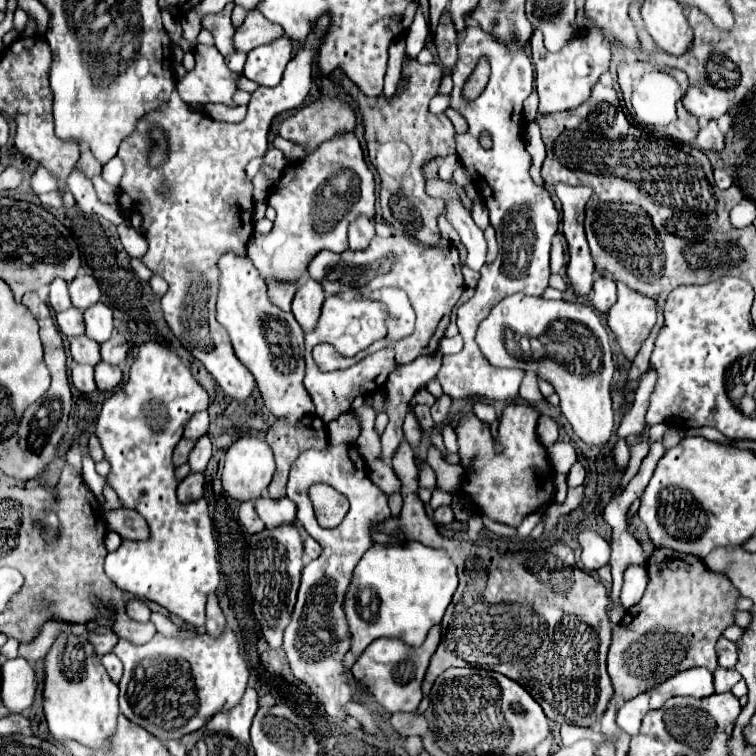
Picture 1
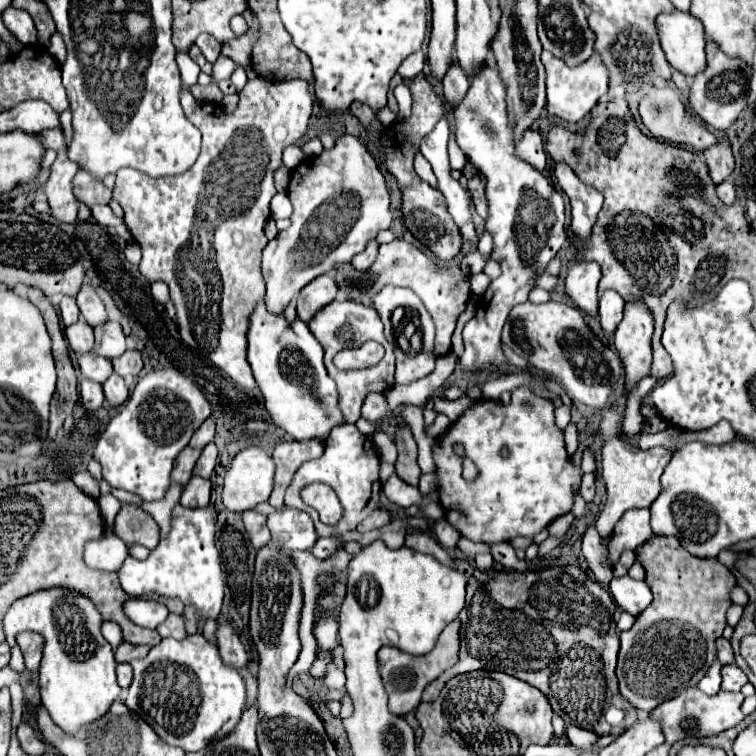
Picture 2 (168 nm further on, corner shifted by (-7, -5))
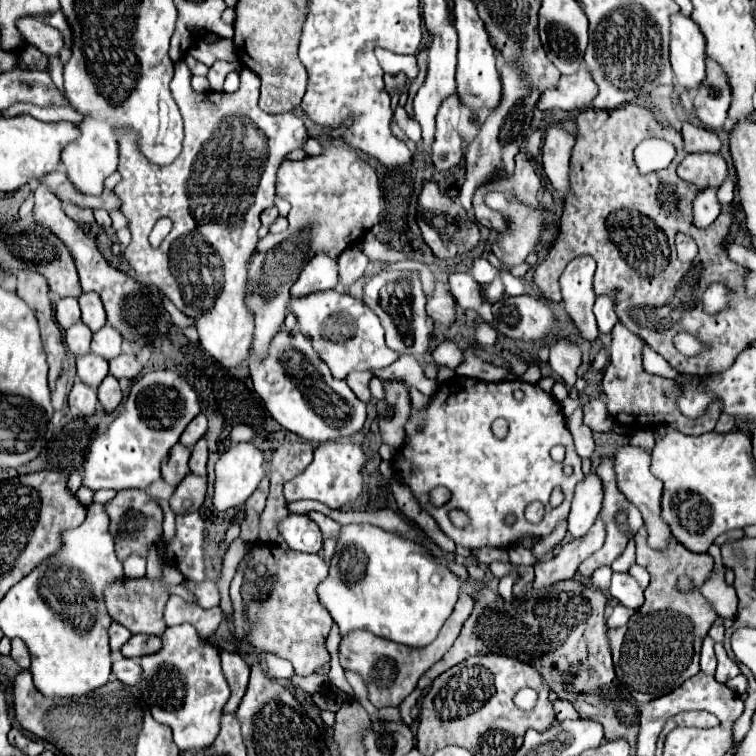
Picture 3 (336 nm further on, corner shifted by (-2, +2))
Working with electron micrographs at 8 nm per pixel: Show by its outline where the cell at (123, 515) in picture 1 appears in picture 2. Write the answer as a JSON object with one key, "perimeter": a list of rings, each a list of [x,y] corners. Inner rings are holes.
{"perimeter":[[[124,505],[116,515],[116,535],[126,543],[140,543],[150,551],[160,543],[160,527],[158,523],[134,505]]]}

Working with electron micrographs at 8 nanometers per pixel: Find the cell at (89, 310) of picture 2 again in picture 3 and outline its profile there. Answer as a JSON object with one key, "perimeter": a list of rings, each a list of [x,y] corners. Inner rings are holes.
{"perimeter":[[[81,294],[79,306],[81,306],[81,322],[89,326],[91,332],[97,332],[99,328],[105,326],[105,310],[97,294]]]}

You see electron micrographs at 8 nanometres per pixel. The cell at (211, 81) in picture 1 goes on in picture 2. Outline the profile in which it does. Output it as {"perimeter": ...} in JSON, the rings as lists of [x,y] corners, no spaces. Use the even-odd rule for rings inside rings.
{"perimeter":[[[220,55],[218,59],[216,59],[216,63],[214,63],[214,67],[212,67],[212,81],[224,81],[224,79],[230,79],[230,75],[232,75],[232,71],[236,69],[236,63],[232,61],[232,59],[228,59],[228,57],[224,57],[224,55]]]}

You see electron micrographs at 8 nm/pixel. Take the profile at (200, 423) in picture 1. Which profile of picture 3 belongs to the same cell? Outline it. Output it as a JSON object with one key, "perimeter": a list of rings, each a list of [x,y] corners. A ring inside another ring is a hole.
{"perimeter":[[[199,414],[199,416],[185,428],[185,432],[181,434],[179,442],[185,444],[187,448],[191,448],[191,446],[195,446],[195,442],[197,442],[199,438],[205,436],[205,432],[207,432],[207,418],[205,418],[205,414]]]}

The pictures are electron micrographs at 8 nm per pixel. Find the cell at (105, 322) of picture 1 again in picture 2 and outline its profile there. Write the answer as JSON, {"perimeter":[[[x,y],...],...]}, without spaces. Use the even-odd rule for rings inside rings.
{"perimeter":[[[108,319],[106,323],[94,327],[94,335],[96,335],[94,353],[114,359],[126,351],[126,335],[118,321]]]}

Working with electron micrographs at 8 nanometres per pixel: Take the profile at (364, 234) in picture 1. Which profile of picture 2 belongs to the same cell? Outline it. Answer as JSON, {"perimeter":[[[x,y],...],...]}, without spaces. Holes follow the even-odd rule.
{"perimeter":[[[368,241],[366,249],[352,259],[352,265],[354,265],[358,271],[368,269],[368,267],[376,261],[376,255],[378,255],[378,243],[376,243],[376,241]]]}

